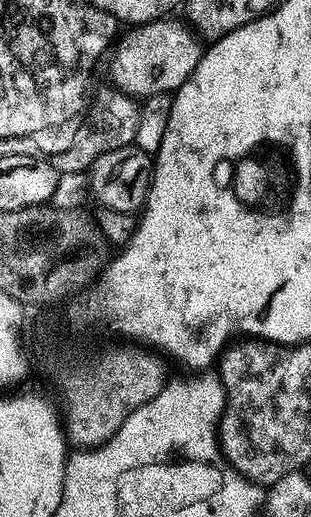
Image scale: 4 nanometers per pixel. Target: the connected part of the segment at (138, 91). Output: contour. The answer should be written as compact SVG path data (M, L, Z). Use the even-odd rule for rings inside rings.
M176 17L133 26L129 30L132 32L115 44L111 82L119 90L136 97L167 95L177 91L194 73L202 54L201 36L187 22L172 18Z

